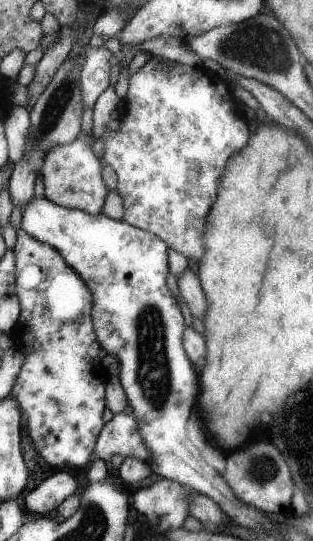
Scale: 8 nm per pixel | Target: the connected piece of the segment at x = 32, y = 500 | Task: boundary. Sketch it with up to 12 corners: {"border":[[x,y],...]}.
{"border":[[55,472],[24,495],[26,517],[42,517],[74,494],[74,477]]}

